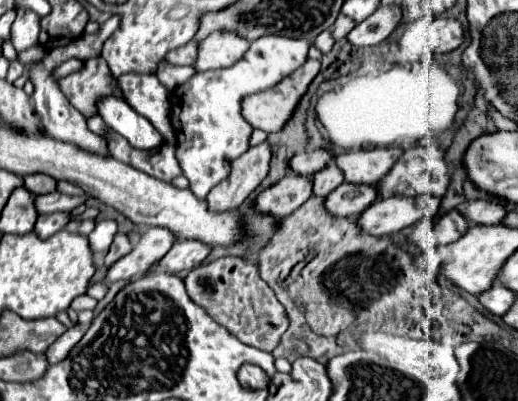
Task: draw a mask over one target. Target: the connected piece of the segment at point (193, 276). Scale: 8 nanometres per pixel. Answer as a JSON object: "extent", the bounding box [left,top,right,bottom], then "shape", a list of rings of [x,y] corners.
{"extent":[183,256,289,352],"shape":[[[225,256],[211,264],[201,264],[193,268],[183,282],[189,298],[197,306],[203,306],[203,310],[219,326],[227,328],[241,342],[247,342],[247,346],[273,352],[289,328],[285,308],[277,302],[275,292],[267,286],[267,282],[261,280],[257,266],[237,256]]]}

